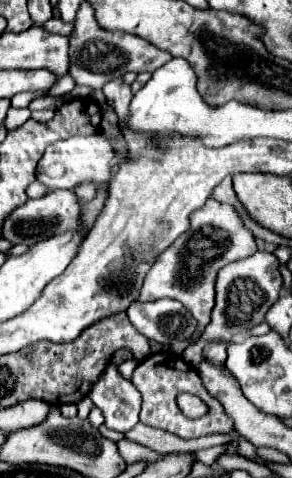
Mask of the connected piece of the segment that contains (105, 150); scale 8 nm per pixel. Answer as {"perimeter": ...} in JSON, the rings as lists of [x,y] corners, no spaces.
{"perimeter":[[[93,134],[93,136],[73,136],[67,140],[59,140],[55,144],[51,144],[43,158],[37,164],[37,180],[43,182],[45,186],[49,186],[49,190],[57,190],[57,188],[67,188],[73,190],[77,184],[81,182],[109,182],[111,178],[111,170],[115,166],[119,166],[121,162],[125,162],[129,158],[129,154],[117,154],[113,150],[113,146],[109,144],[109,140],[101,134]]]}

